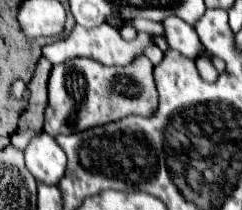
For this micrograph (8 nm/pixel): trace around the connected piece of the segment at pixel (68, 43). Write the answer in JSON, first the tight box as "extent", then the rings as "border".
{"extent":[43,24,155,66],"border":[[[101,24],[93,30],[75,26],[65,40],[57,40],[57,42],[45,46],[43,56],[53,64],[61,64],[61,62],[67,62],[67,60],[73,60],[73,58],[91,58],[91,60],[97,60],[105,66],[127,66],[133,60],[137,60],[139,56],[143,56],[145,48],[151,46],[151,44],[155,44],[155,40],[147,32],[139,32],[135,40],[125,40],[125,38],[121,38],[121,34],[117,30],[109,28],[107,24]]]}

